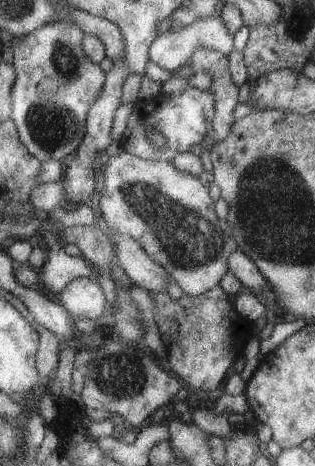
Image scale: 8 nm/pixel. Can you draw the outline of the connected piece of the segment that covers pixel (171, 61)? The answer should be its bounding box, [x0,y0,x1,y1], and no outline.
[148,16,235,72]

